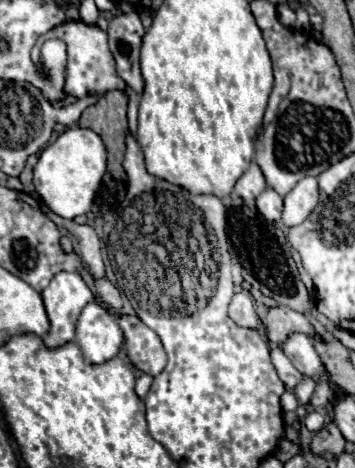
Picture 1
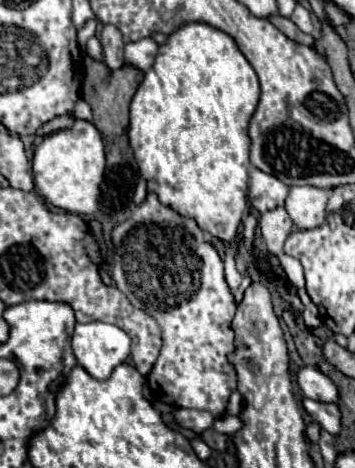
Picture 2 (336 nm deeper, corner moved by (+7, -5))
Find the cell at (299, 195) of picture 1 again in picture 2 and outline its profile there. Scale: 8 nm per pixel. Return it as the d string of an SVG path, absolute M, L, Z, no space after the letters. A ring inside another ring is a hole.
M311 185L291 187L285 199L285 211L299 229L315 229L325 221L327 199L329 199L327 189Z

